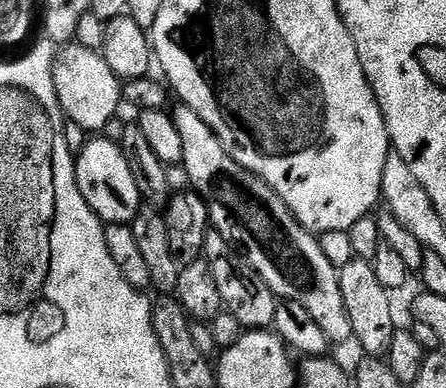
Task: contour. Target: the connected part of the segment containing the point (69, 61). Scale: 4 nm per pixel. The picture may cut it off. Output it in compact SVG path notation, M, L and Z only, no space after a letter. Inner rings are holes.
M76 43L72 44L66 44L63 48L60 48L56 55L54 56L53 61L53 71L52 76L55 77L55 89L56 89L56 95L59 97L61 110L66 115L66 118L77 125L83 126L83 129L86 133L99 133L102 132L105 128L105 125L107 121L116 118L116 115L118 114L118 107L119 105L122 106L123 100L122 100L122 82L118 78L118 76L115 73L112 73L110 65L108 65L107 61L100 52L93 51L89 49L83 49L82 46L77 45Z

